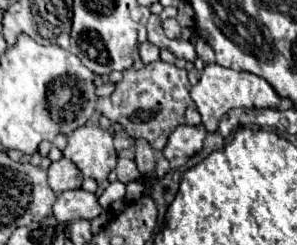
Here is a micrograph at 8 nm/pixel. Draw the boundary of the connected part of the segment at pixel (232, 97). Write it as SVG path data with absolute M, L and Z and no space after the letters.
M210 63L202 69L200 81L190 89L190 97L194 99L194 103L202 115L202 125L206 127L208 133L214 133L218 129L218 121L222 119L222 115L234 107L246 107L246 109L272 107L272 109L276 109L280 103L278 93L272 89L272 85L266 79L262 79L254 73L246 73L246 71L232 71L222 65L216 65L216 63Z

